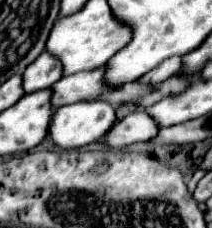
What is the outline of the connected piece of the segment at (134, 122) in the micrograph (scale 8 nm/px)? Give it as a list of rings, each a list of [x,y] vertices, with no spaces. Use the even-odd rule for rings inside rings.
[[[135,111],[123,121],[115,123],[111,131],[107,131],[107,137],[103,137],[103,143],[109,149],[123,149],[139,141],[149,141],[151,137],[155,137],[155,133],[157,123],[145,111]]]

